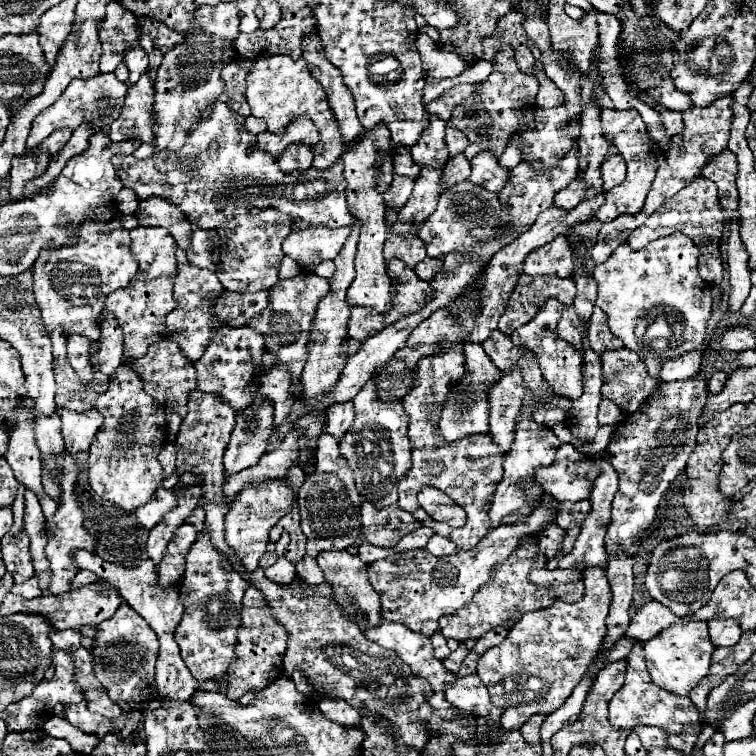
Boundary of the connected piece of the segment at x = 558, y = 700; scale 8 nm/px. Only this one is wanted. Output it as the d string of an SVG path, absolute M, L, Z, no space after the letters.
M591 566L585 572L585 598L579 604L567 604L563 600L555 600L549 608L527 612L507 634L503 644L487 650L477 664L477 674L487 686L491 694L491 702L503 708L503 716L497 724L493 724L489 732L489 740L497 742L497 734L501 728L517 730L521 728L533 714L551 714L571 696L573 688L581 682L587 672L587 664L591 656L597 656L599 646L605 636L605 618L611 604L611 586L607 580L607 570L599 566Z

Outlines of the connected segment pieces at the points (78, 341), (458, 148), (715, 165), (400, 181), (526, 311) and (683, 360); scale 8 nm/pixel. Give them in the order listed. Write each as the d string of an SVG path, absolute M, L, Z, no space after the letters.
M75 334L67 336L67 360L69 360L71 368L75 370L77 378L81 380L81 384L91 384L91 382L93 382L93 368L91 368L91 364L89 364L89 344L95 344L95 342L89 342L87 338L75 336Z
M447 124L447 134L445 134L445 144L449 148L449 154L453 156L455 152L463 152L467 148L467 138L461 130L457 130L455 126Z
M725 148L721 156L715 156L711 164L707 164L707 170L703 170L703 176L717 184L721 206L725 210L737 210L737 204L739 204L739 192L735 184L737 160L729 148Z
M395 176L393 182L391 182L391 186L387 188L387 192L383 194L387 206L393 208L393 210L401 210L407 204L409 196L411 196L413 184L415 182L411 178L407 178L407 176Z
M523 274L519 278L519 288L515 288L515 296L511 296L507 312L499 320L499 332L511 336L519 326L533 320L549 298L557 298L561 304L571 304L571 300L575 298L573 280Z
M687 352L675 360L667 360L661 366L659 378L663 382L671 382L671 380L687 380L691 376L695 376L695 372L699 372L701 368L701 352Z

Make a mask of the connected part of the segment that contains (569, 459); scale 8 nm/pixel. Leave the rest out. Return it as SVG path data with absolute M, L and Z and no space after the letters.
M561 444L555 462L535 470L535 482L543 488L543 492L551 494L559 502L579 502L589 500L599 474L601 470L595 466L591 456L581 454L571 444Z

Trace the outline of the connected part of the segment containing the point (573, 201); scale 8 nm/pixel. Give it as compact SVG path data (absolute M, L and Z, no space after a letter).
M575 178L567 188L563 188L561 192L555 194L553 206L569 212L569 210L573 210L581 200L583 200L583 182L581 182L579 178Z

